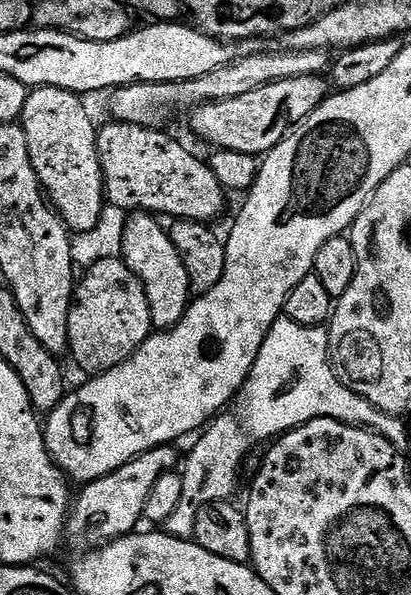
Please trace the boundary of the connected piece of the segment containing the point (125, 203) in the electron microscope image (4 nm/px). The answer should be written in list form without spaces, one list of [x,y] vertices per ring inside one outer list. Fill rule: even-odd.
[[[113,119],[98,129],[98,158],[111,206],[180,221],[214,223],[226,209],[227,190],[212,175],[209,164],[189,153],[161,128]],[[163,213],[163,214],[162,214]],[[166,216],[166,217],[165,217]]]

